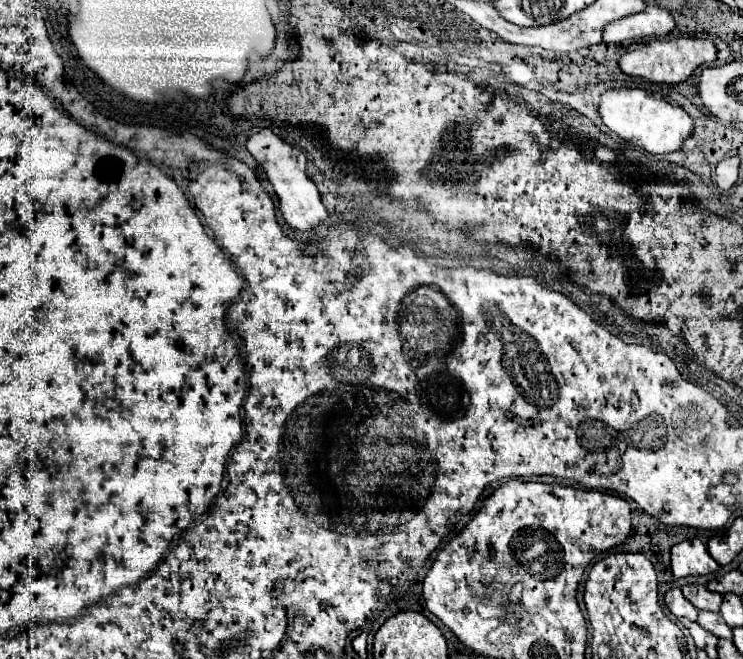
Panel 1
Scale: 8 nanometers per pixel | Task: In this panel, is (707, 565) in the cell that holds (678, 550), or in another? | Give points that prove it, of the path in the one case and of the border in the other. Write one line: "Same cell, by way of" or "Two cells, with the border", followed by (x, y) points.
Same cell, by way of (701, 566)

